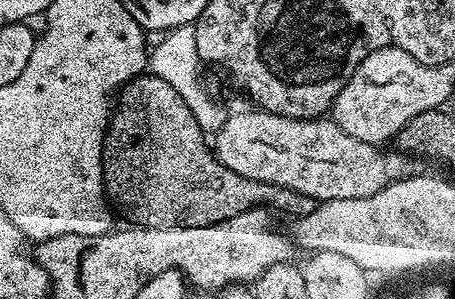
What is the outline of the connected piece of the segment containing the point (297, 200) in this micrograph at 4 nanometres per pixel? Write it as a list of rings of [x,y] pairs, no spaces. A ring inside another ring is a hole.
[[[141,75],[129,81],[120,90],[114,101],[112,116],[108,118],[108,133],[104,136],[104,192],[115,212],[119,216],[121,213],[128,220],[125,222],[141,229],[206,227],[254,208],[269,207],[274,211],[278,209],[292,216],[292,219],[305,217],[317,210],[319,202],[310,195],[278,187],[277,184],[247,179],[216,158],[207,161],[204,157],[192,157],[192,152],[202,148],[206,140],[203,132],[194,131],[195,124],[194,114],[187,107],[185,100],[163,79],[153,75]],[[218,169],[220,173],[224,173],[224,219],[220,217],[222,209],[216,207],[216,203],[200,203],[200,179],[214,179]]]

